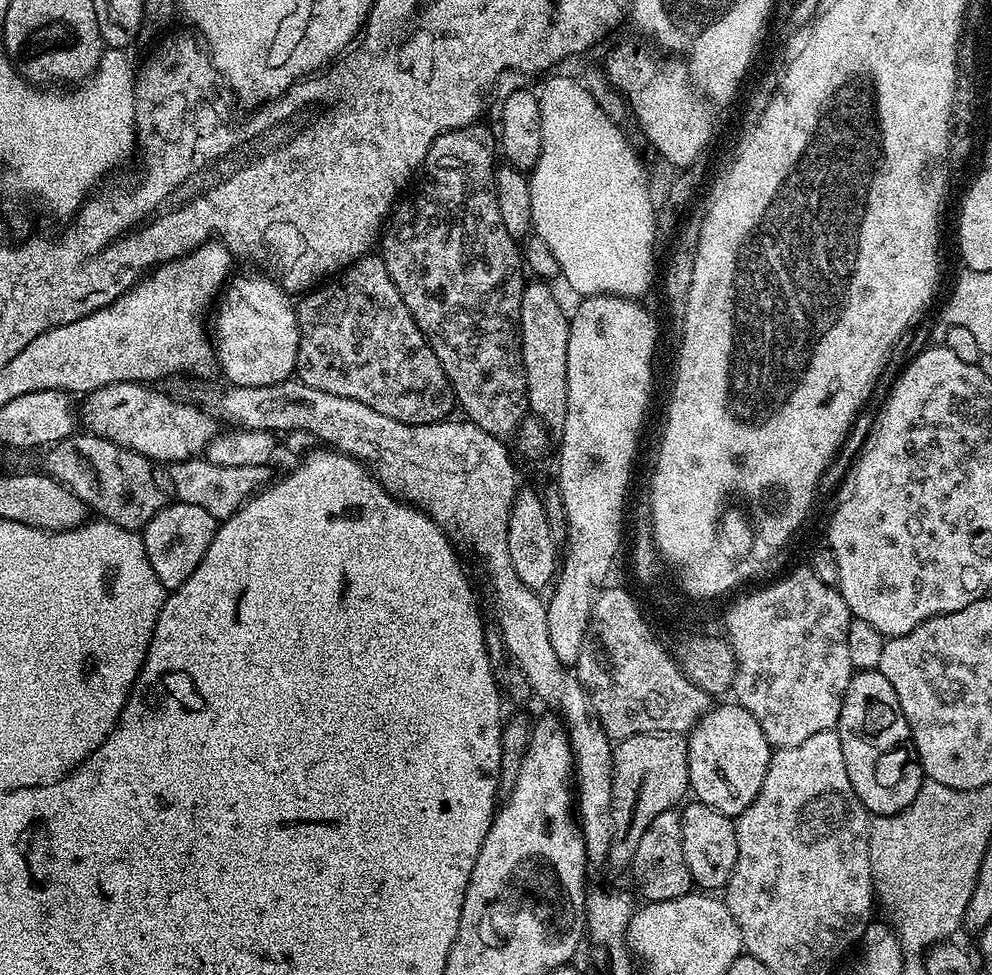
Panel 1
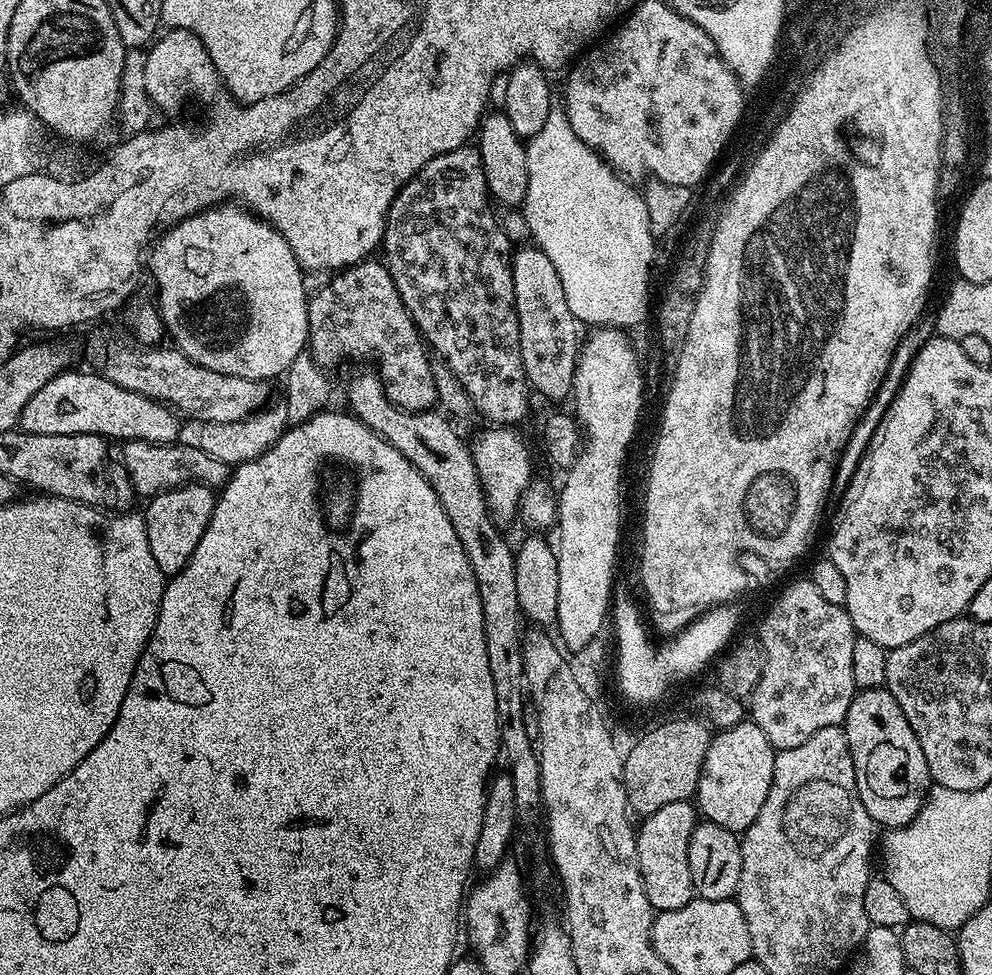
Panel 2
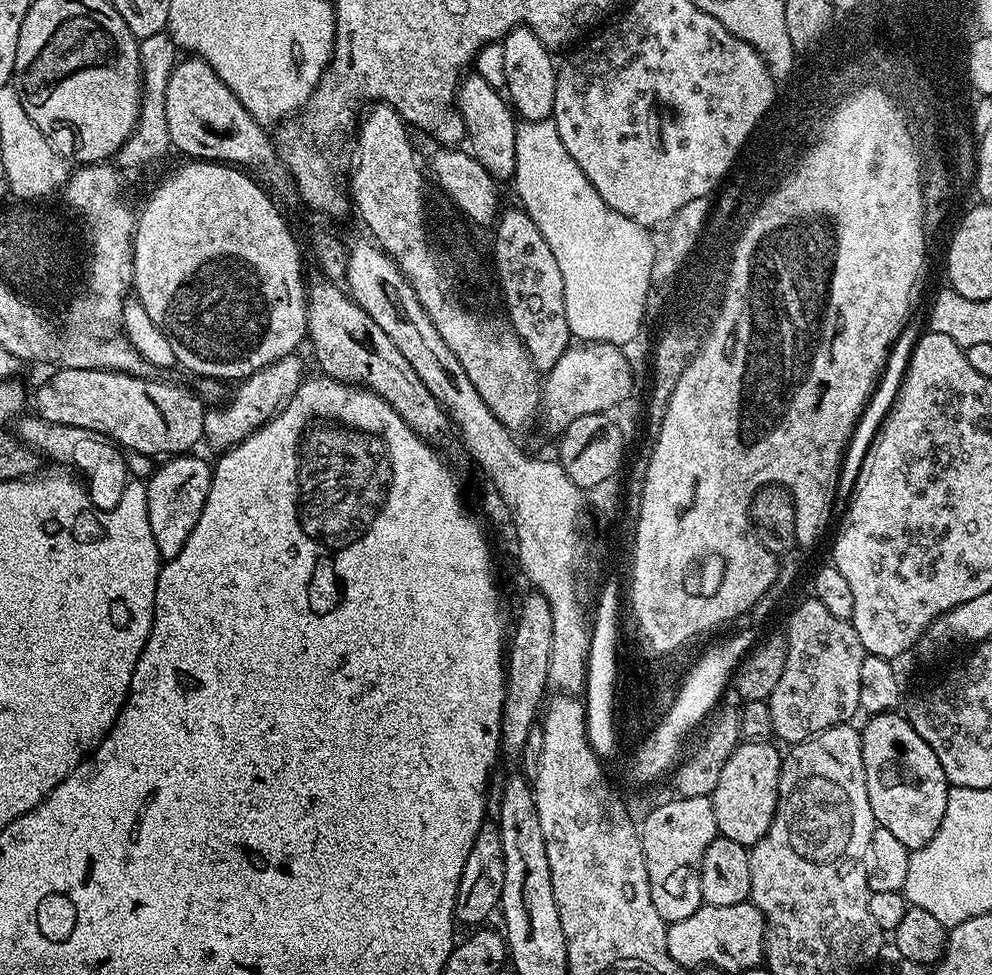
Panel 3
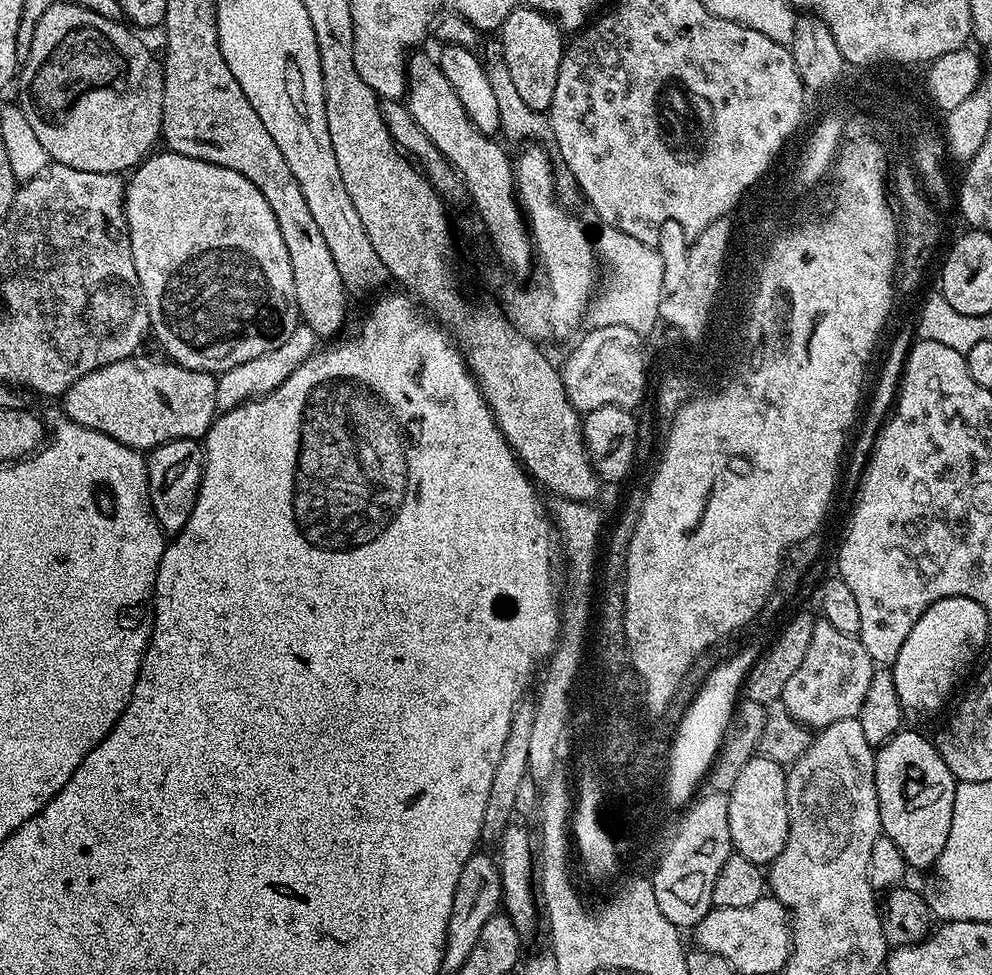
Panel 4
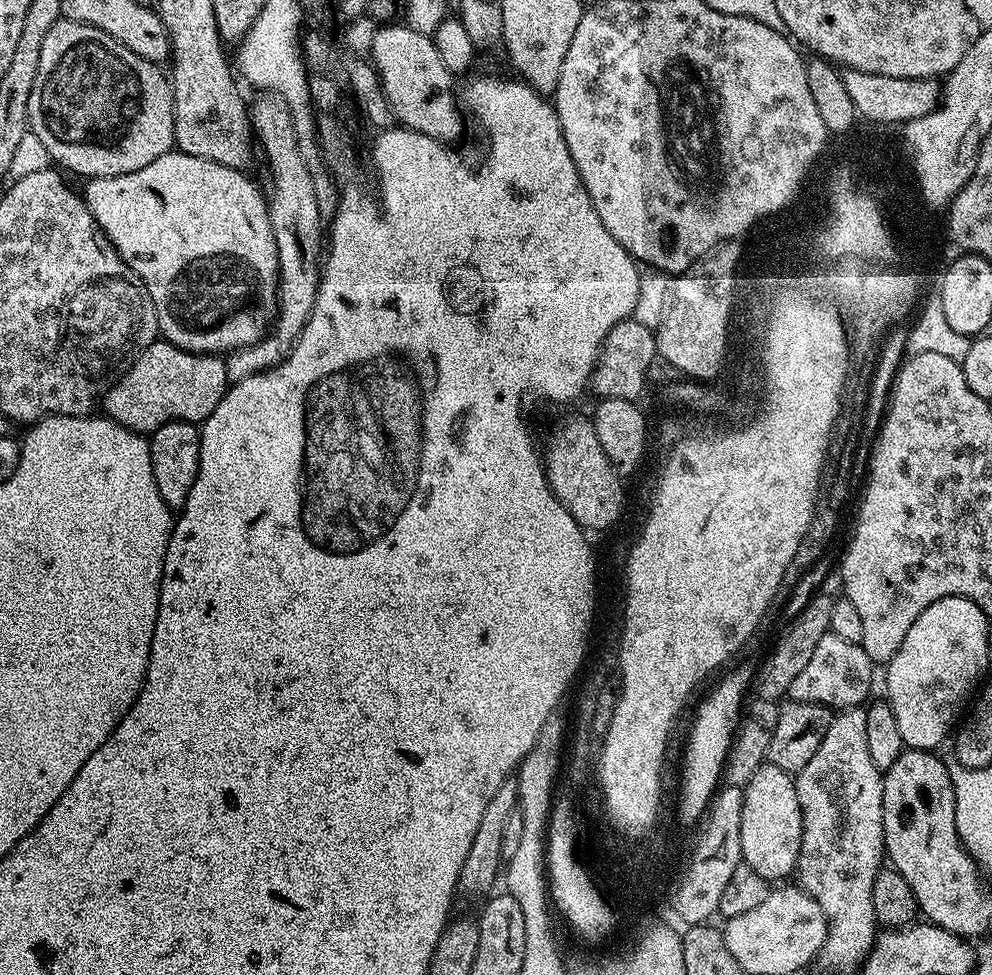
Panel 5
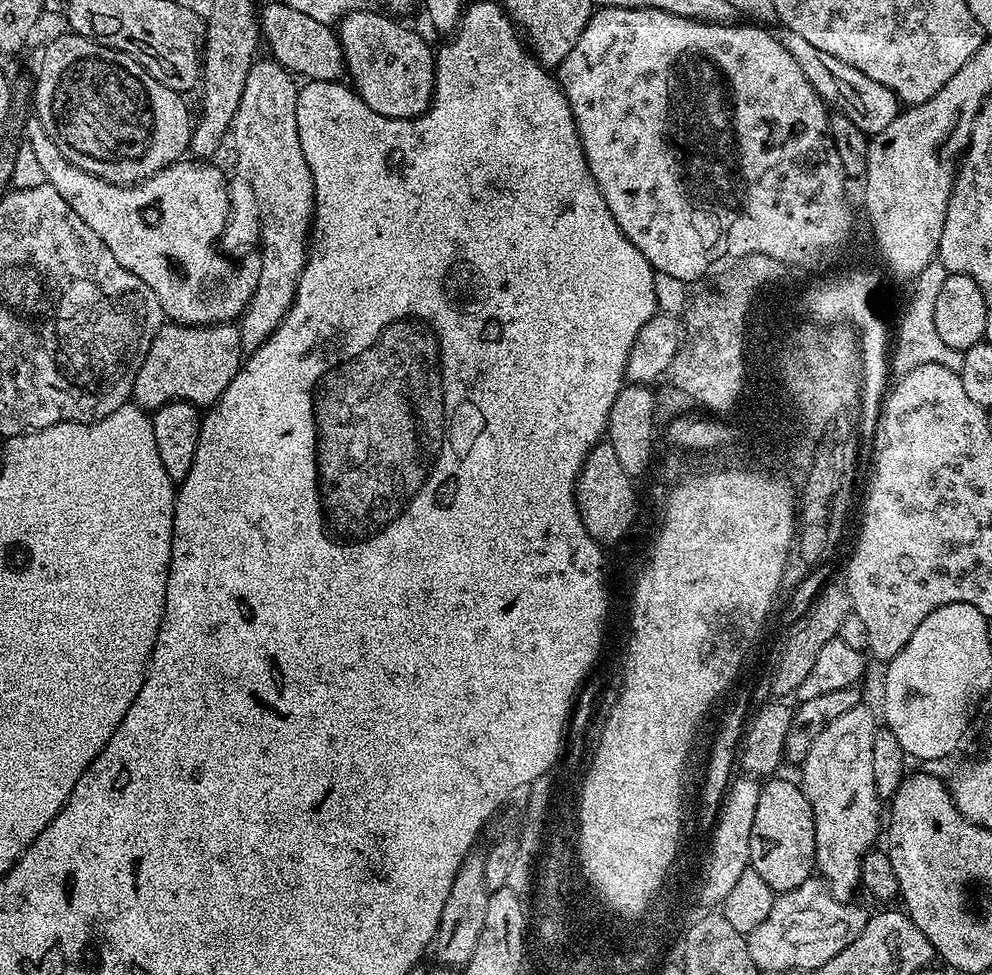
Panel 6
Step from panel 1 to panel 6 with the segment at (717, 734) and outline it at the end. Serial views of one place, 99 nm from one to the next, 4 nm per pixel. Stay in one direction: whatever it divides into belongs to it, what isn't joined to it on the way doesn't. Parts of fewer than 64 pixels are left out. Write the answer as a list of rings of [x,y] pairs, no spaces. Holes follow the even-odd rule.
[[[772,778],[761,787],[758,810],[754,810],[754,830],[750,834],[750,867],[758,870],[773,892],[789,892],[813,879],[816,867],[814,814],[804,789],[795,779]]]

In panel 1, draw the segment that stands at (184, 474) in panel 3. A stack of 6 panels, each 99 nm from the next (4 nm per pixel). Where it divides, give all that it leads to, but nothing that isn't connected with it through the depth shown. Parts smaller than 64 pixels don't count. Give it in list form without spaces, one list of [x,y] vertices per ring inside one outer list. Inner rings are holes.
[[[169,502],[165,504],[154,518],[142,530],[144,545],[146,546],[146,558],[150,558],[150,566],[154,566],[154,574],[158,574],[158,582],[166,590],[174,590],[198,570],[198,562],[210,550],[210,542],[214,538],[218,527],[217,520],[202,506],[193,504],[182,504],[179,502]]]

